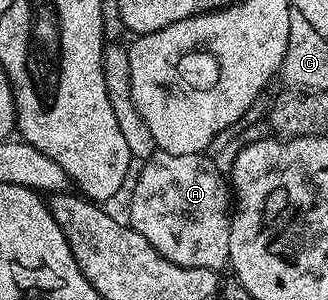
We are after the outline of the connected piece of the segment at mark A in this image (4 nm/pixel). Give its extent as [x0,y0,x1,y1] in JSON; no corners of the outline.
[128,150,231,268]

